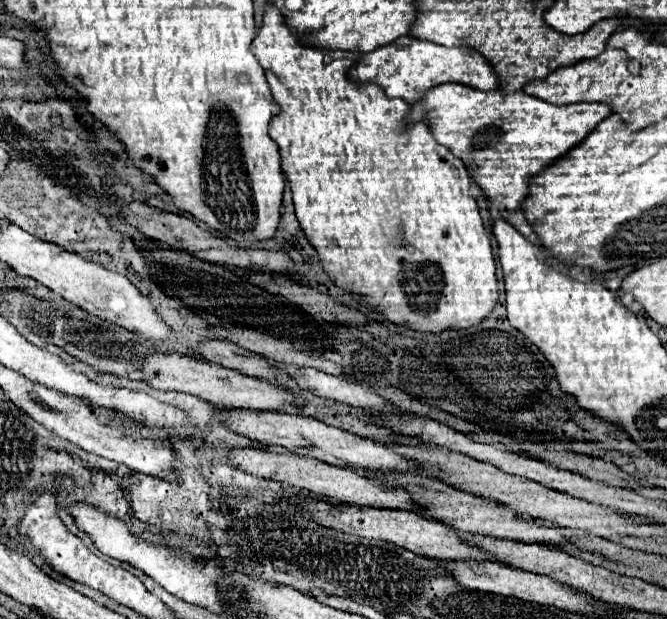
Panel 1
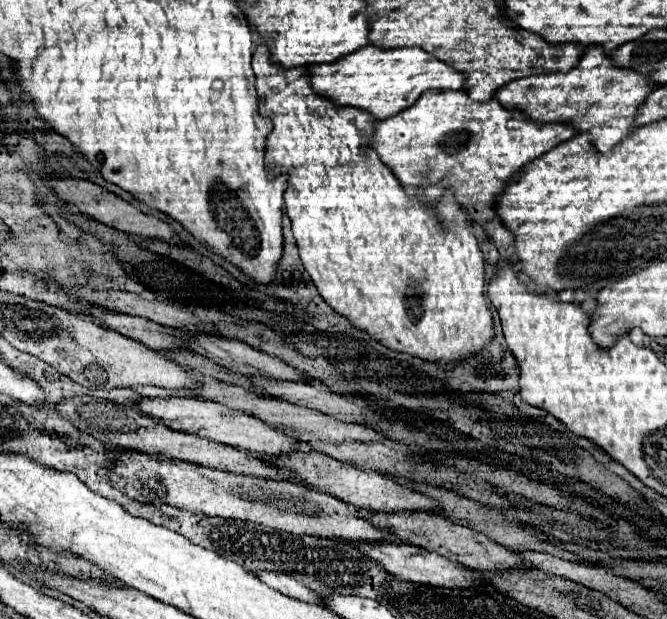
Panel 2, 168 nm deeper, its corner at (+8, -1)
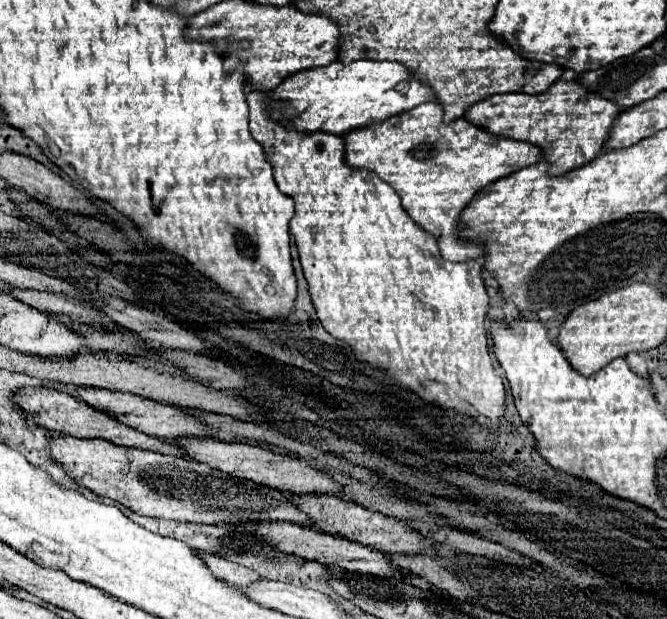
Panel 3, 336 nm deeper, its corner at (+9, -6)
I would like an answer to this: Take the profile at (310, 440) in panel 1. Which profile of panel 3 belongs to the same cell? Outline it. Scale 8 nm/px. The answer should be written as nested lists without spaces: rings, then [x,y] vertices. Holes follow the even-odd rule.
[[[77,387],[75,397],[91,407],[95,407],[97,411],[103,411],[111,417],[115,417],[119,423],[133,427],[141,433],[159,437],[159,439],[179,439],[179,437],[209,437],[211,427],[205,427],[201,421],[197,421],[195,417],[187,415],[183,409],[175,407],[175,405],[161,405],[157,401],[139,397],[139,395],[131,395],[131,393],[117,393],[117,391],[107,391],[107,389],[97,389],[97,387]]]

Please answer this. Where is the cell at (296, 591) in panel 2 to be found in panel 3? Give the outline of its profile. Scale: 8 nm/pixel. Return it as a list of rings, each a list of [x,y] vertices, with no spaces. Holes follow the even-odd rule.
[[[195,551],[195,553],[207,563],[207,567],[211,567],[211,573],[217,579],[223,579],[223,581],[227,581],[231,585],[247,587],[247,585],[251,585],[251,583],[255,583],[259,579],[259,575],[255,571],[247,569],[247,567],[241,567],[241,565],[231,563],[227,559],[219,559],[217,555],[207,555],[203,551]]]

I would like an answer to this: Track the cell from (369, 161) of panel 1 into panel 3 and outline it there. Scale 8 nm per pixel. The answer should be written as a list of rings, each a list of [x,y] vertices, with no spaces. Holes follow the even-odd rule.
[[[249,91],[247,93],[247,103],[249,103],[249,131],[253,135],[253,139],[263,147],[267,161],[273,167],[273,177],[275,183],[279,187],[281,193],[287,193],[287,197],[293,199],[295,203],[295,215],[289,223],[291,233],[295,237],[297,249],[299,249],[299,259],[303,265],[303,273],[305,279],[309,283],[309,293],[313,299],[313,307],[317,311],[317,317],[321,321],[321,325],[325,327],[325,331],[329,331],[335,339],[347,343],[357,361],[369,363],[381,371],[385,371],[397,385],[401,385],[403,389],[415,393],[417,397],[421,397],[425,403],[437,405],[445,411],[457,411],[463,415],[469,415],[475,419],[475,423],[485,429],[487,433],[497,435],[499,427],[501,427],[501,417],[505,415],[505,387],[503,387],[503,379],[497,377],[495,367],[491,363],[491,355],[489,355],[489,345],[487,345],[487,331],[485,331],[485,315],[489,311],[489,297],[481,279],[481,265],[477,261],[463,261],[463,263],[451,263],[445,261],[439,255],[437,243],[435,239],[431,239],[429,233],[425,233],[417,223],[411,221],[411,217],[403,211],[401,207],[401,199],[399,195],[393,191],[393,187],[389,187],[385,181],[381,181],[375,173],[367,171],[367,169],[351,169],[345,163],[345,155],[343,155],[343,139],[339,135],[331,135],[331,133],[297,133],[295,129],[287,129],[283,123],[275,123],[269,121],[267,117],[267,107],[265,107],[265,99],[269,93],[261,93],[261,91]]]

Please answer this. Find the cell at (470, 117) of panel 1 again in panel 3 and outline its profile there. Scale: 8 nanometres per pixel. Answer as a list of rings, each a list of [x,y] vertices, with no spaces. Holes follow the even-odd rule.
[[[433,101],[417,105],[415,109],[409,109],[405,113],[393,115],[381,123],[373,123],[367,127],[359,127],[357,131],[349,131],[347,135],[343,135],[343,143],[345,143],[345,163],[353,169],[369,169],[377,177],[381,177],[381,181],[389,183],[395,189],[395,193],[401,197],[407,215],[423,231],[435,237],[439,253],[447,261],[479,259],[483,255],[481,245],[467,243],[467,241],[463,243],[463,239],[459,239],[459,213],[469,203],[469,199],[473,199],[475,193],[479,193],[483,187],[497,181],[499,177],[507,177],[541,159],[541,151],[535,145],[491,135],[485,129],[475,127],[463,117],[445,123],[441,105]]]

